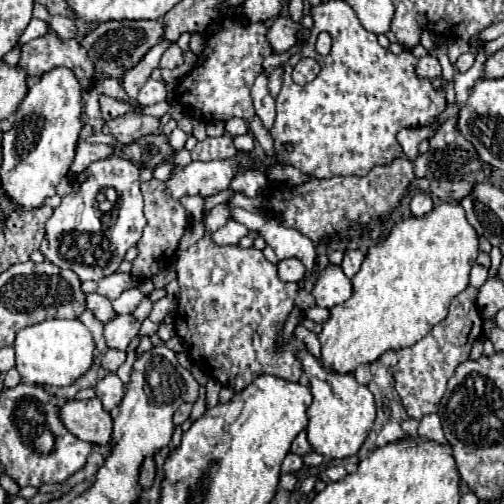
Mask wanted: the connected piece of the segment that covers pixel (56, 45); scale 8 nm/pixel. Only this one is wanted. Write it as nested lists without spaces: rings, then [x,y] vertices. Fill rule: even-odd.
[[[48,32],[42,38],[30,40],[22,46],[20,66],[28,72],[28,78],[44,74],[56,66],[66,66],[74,70],[76,78],[88,86],[94,82],[94,64],[90,62],[86,50],[80,46],[82,38],[60,40],[54,32]]]

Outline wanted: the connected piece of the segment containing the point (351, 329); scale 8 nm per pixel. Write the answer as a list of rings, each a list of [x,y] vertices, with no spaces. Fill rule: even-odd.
[[[442,202],[430,214],[422,218],[408,218],[398,222],[388,238],[374,244],[360,272],[352,278],[354,294],[340,306],[330,310],[330,320],[322,324],[318,340],[322,344],[322,366],[332,372],[352,372],[360,364],[370,364],[380,358],[386,350],[398,350],[412,346],[424,338],[442,318],[448,314],[450,300],[468,286],[470,268],[478,256],[478,234],[466,220],[466,212],[460,204]]]

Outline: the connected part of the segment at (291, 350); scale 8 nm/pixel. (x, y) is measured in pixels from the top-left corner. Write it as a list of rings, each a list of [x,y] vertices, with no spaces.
[[[204,236],[186,252],[176,252],[176,274],[180,284],[176,322],[180,324],[174,326],[186,342],[192,362],[210,378],[234,392],[250,386],[258,374],[274,374],[292,382],[302,378],[298,352],[306,346],[294,334],[282,342],[282,328],[292,308],[304,314],[316,306],[312,296],[316,270],[304,278],[304,286],[286,284],[278,278],[276,264],[268,262],[260,250],[216,246],[210,236]]]

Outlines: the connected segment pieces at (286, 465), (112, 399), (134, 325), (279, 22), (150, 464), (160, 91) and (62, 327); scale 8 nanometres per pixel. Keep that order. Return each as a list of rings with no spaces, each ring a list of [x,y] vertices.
[[[288,454],[286,458],[284,458],[284,462],[282,462],[282,474],[288,474],[288,472],[298,472],[300,468],[302,468],[302,458],[300,456],[296,456],[296,454]]]
[[[106,374],[98,384],[96,384],[96,396],[102,400],[106,412],[112,412],[124,396],[124,384],[118,378],[118,374]]]
[[[130,314],[126,316],[116,316],[114,320],[110,320],[106,326],[104,326],[104,340],[108,344],[108,348],[114,348],[114,350],[126,350],[130,340],[138,336],[138,330],[140,330],[140,322],[136,322]]]
[[[278,16],[268,28],[268,34],[266,34],[268,44],[276,54],[288,52],[296,44],[296,30],[298,30],[298,24],[294,24],[292,18]]]
[[[146,458],[142,468],[140,468],[140,484],[144,490],[152,488],[154,476],[156,476],[156,462],[154,462],[154,458]]]
[[[150,78],[150,80],[142,86],[142,90],[140,90],[140,94],[138,94],[136,100],[138,100],[138,104],[142,104],[142,106],[154,106],[154,104],[166,100],[166,98],[168,98],[166,84]]]
[[[44,320],[18,330],[14,340],[16,370],[22,382],[38,386],[68,386],[80,378],[94,360],[94,340],[80,320]]]

